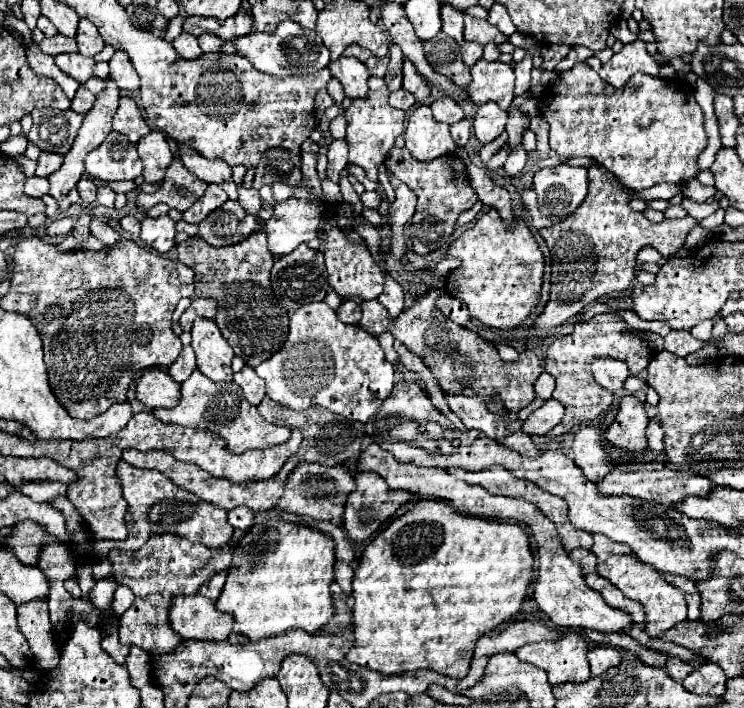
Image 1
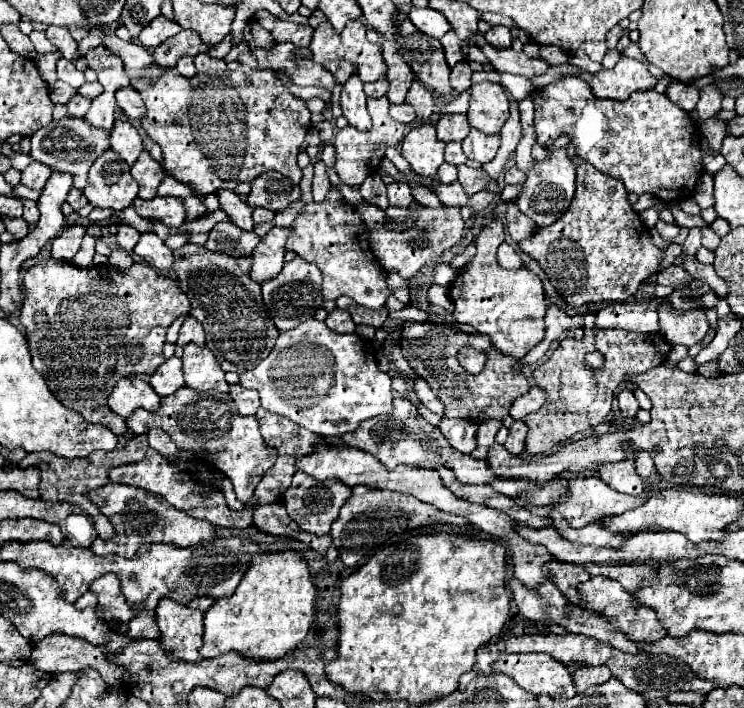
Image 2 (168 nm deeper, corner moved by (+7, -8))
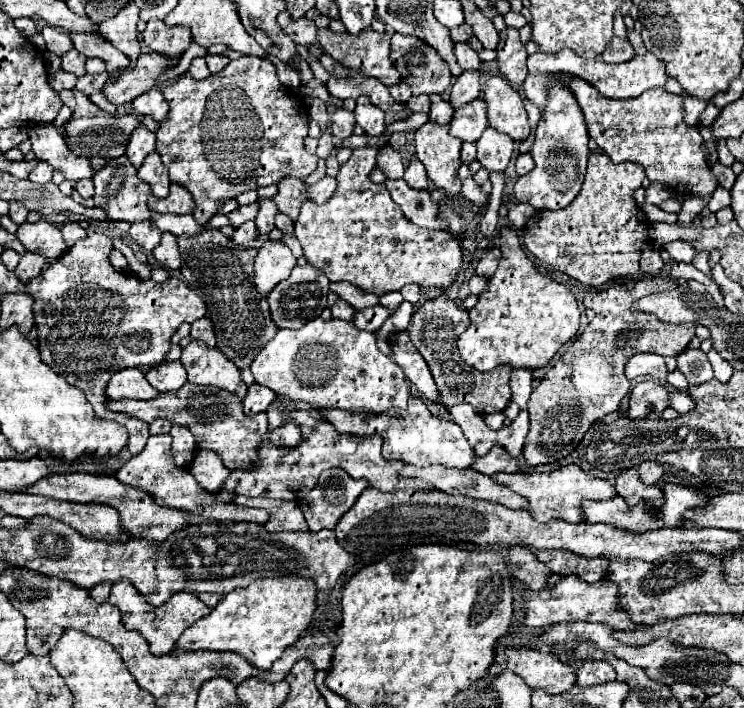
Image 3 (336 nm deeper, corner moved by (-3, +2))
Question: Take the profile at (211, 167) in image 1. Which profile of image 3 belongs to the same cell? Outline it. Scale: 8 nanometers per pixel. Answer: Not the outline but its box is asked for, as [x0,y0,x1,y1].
[255,200,277,234]

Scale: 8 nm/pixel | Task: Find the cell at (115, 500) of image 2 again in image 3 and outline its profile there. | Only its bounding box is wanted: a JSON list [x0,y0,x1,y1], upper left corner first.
[23,472,185,542]

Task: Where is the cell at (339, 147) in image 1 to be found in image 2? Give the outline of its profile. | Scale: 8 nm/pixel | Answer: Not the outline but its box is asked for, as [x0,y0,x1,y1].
[313,162,331,202]

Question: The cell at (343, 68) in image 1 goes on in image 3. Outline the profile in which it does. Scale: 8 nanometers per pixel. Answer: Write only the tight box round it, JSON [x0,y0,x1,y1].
[355,98,385,136]

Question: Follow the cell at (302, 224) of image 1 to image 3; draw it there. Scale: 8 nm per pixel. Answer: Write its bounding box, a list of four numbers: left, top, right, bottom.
[255,240,295,298]

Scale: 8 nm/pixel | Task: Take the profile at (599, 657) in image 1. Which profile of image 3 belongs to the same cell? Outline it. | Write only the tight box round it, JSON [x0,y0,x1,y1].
[577,660,615,686]

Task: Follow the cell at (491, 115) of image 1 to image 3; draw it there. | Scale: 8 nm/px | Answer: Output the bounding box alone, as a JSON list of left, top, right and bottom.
[477,128,515,172]

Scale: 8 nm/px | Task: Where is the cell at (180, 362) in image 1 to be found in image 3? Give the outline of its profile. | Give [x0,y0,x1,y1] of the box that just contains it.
[145,362,187,392]

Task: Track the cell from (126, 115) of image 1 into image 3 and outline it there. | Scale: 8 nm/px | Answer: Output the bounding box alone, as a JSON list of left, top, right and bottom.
[127,124,155,168]

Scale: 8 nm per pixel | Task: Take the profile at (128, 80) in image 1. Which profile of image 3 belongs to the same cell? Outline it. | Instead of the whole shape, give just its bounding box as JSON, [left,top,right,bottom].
[133,90,169,124]

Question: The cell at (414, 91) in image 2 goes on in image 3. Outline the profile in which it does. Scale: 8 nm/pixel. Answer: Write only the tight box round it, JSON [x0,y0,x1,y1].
[429,94,453,124]

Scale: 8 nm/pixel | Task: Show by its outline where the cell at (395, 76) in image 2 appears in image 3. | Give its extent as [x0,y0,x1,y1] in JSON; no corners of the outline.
[391,34,451,96]

